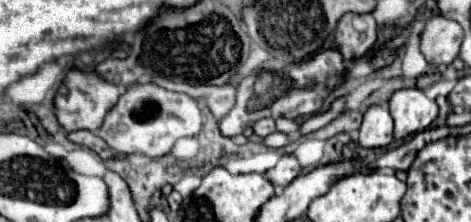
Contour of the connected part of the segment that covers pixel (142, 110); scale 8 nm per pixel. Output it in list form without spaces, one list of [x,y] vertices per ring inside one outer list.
[[[135,83],[119,97],[115,107],[107,113],[103,127],[97,131],[101,139],[119,155],[149,155],[163,157],[171,151],[177,139],[193,137],[201,131],[203,119],[197,101],[185,93],[167,91],[153,83]]]

